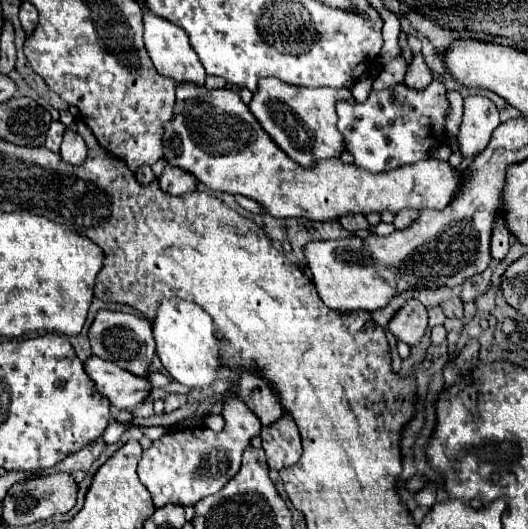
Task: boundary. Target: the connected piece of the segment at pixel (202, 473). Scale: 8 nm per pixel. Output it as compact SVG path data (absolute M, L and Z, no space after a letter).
M235 380L229 384L227 400L223 402L223 418L225 428L221 432L213 430L177 430L167 432L161 440L153 442L151 448L143 450L143 458L139 462L139 478L147 486L153 496L157 508L165 504L193 506L201 498L219 492L225 482L229 482L241 466L241 454L249 446L249 440L261 432L261 422L255 414L245 406L243 400L235 398Z

